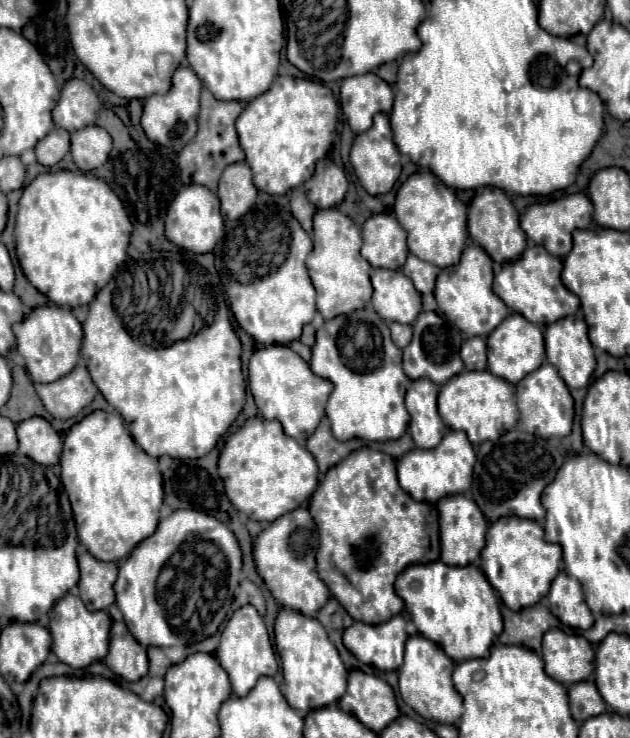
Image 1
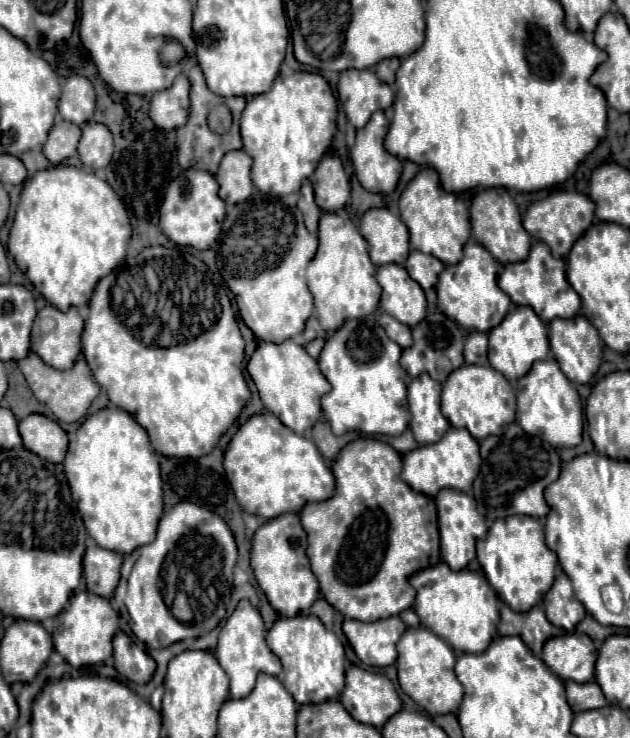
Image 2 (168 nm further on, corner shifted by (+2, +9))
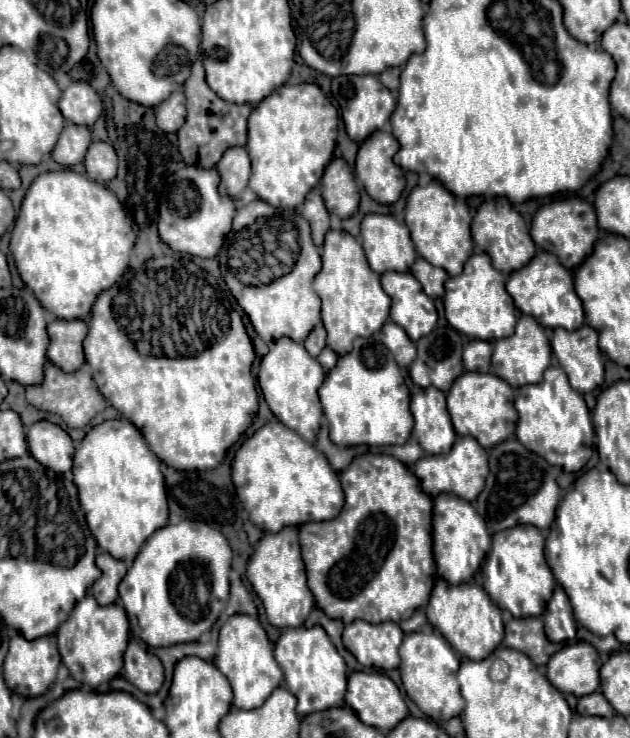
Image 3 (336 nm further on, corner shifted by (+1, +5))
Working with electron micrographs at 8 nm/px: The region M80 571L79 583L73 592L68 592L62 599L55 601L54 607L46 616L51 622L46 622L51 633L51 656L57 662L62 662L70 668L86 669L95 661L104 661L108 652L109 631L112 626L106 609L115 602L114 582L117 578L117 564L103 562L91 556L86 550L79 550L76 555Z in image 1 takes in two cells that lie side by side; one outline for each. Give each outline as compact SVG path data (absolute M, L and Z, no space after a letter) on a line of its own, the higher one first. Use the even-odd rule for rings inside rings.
M83 549L77 552L76 558L80 579L75 590L79 598L90 611L109 609L116 599L114 582L118 575L118 565L97 560Z
M77 591L68 592L62 599L55 601L54 607L46 616L51 622L46 622L51 633L51 656L57 662L62 662L70 668L86 669L95 661L104 661L108 652L109 631L112 619L107 610L90 611L79 598Z

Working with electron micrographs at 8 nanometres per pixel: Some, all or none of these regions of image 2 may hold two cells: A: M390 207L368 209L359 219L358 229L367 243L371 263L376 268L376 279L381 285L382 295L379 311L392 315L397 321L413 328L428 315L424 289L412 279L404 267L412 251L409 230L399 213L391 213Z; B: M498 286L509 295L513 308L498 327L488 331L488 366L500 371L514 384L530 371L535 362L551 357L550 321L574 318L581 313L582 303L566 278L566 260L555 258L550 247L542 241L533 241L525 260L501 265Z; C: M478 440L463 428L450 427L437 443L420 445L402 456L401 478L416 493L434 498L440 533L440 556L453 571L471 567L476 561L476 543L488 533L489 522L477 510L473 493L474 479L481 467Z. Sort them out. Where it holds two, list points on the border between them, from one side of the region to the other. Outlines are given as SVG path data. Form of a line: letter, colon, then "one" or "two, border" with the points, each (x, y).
A: two, border (403, 266), (385, 263), (380, 264), (376, 268)
B: two, border (513, 306), (528, 306), (547, 325)
C: two, border (470, 493), (445, 487), (434, 498)

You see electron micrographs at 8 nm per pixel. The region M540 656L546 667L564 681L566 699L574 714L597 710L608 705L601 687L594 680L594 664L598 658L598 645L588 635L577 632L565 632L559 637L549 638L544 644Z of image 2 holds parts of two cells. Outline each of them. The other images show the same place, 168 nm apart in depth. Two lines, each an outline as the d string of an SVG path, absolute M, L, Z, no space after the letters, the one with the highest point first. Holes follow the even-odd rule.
M565 632L549 638L544 645L540 658L559 679L577 683L594 681L598 645L588 635Z
M596 680L588 683L577 683L574 681L564 682L566 699L574 714L583 711L597 710L608 705L607 698Z

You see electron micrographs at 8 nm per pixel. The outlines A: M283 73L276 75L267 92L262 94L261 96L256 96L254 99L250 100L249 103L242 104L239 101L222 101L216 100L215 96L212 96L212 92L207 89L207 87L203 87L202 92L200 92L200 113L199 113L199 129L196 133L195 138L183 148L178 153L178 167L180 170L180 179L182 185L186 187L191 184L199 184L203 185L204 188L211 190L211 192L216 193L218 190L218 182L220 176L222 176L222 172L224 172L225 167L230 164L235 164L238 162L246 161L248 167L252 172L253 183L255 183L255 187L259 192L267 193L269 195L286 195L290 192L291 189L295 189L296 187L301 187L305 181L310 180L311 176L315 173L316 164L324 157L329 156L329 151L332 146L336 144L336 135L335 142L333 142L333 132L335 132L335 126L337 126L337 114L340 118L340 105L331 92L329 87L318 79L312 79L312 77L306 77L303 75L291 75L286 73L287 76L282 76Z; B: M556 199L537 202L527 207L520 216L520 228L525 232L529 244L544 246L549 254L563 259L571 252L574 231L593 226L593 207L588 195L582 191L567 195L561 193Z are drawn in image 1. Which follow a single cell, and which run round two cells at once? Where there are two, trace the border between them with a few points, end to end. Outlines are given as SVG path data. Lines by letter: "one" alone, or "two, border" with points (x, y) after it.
A: two, border (244, 104), (243, 109), (235, 120), (235, 131), (237, 133), (237, 141), (246, 160)
B: one

